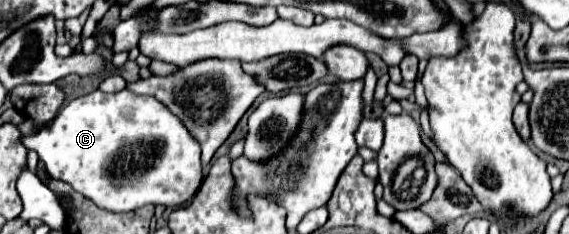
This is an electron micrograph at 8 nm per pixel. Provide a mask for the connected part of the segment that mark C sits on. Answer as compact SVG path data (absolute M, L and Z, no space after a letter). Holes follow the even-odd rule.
M96 89L90 95L82 95L70 101L48 127L40 129L40 133L36 135L32 133L24 137L22 141L24 147L38 153L54 179L68 183L74 191L82 193L98 207L104 207L108 211L134 211L144 205L180 207L192 199L202 183L200 145L196 145L196 139L188 135L188 129L180 123L180 119L176 119L176 115L172 115L168 107L164 107L158 99L150 95L134 95L128 89L120 93L102 93L100 89ZM120 157L122 173L114 171L110 177L108 173L110 169L116 169L116 165L120 165Z

